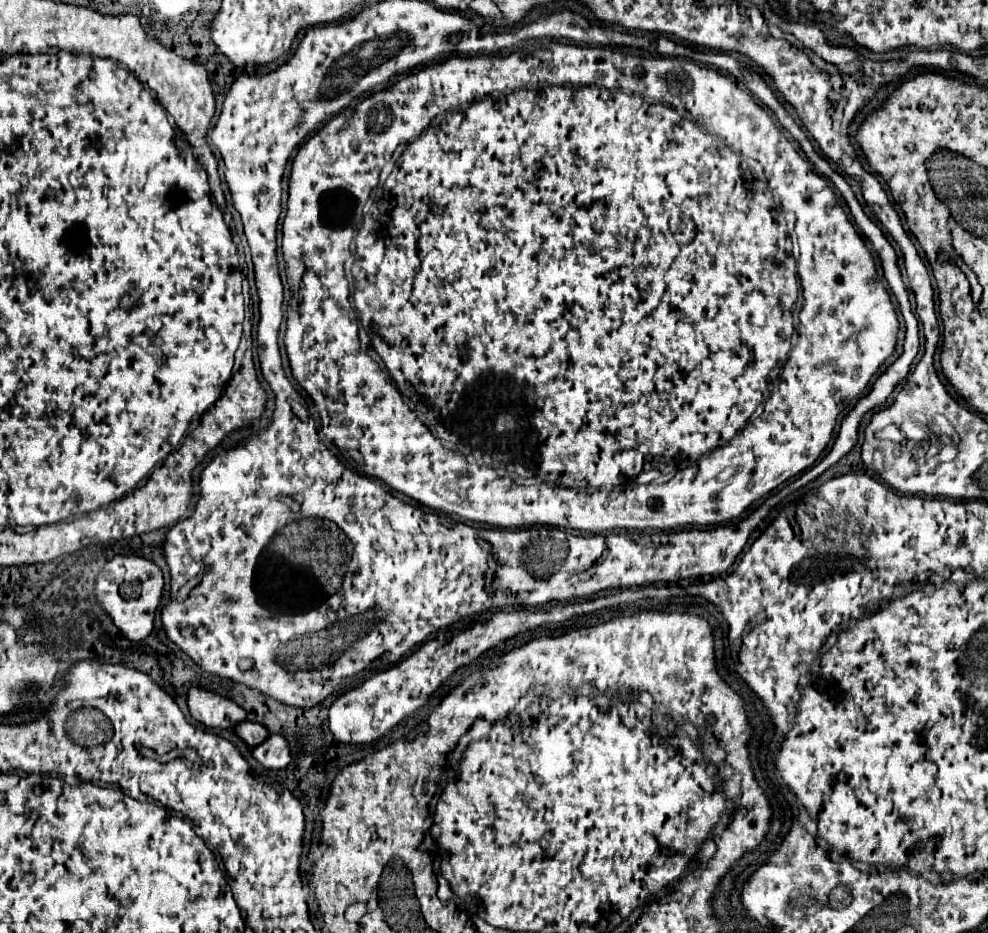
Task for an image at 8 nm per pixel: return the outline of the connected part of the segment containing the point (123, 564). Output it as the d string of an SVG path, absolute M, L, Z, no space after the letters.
M116 556L112 558L96 580L96 598L100 606L110 614L114 624L128 640L144 640L154 628L156 608L162 600L164 576L160 568L140 556Z

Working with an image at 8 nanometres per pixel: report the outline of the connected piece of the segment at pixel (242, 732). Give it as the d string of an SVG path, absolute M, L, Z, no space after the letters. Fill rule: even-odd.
M244 720L244 722L238 722L238 724L236 724L236 734L238 734L250 748L254 748L254 746L258 746L258 744L268 736L268 730L266 730L262 724L258 724L258 722L248 722L248 720Z

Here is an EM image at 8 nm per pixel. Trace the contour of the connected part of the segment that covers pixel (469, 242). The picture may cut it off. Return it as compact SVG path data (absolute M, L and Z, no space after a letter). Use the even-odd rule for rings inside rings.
M556 44L556 48L554 48L554 50L552 50L552 60L550 60L550 62L546 62L546 80L544 80L544 78L540 78L540 74L542 74L542 70L544 70L544 62L542 62L542 60L538 60L538 58L536 58L536 56L520 56L520 54L516 54L516 52L514 52L514 54L509 54L509 55L507 55L507 56L500 56L500 55L476 55L476 56L472 56L472 57L461 57L461 56L452 56L452 57L450 57L450 58L448 58L448 60L444 60L444 61L442 61L442 62L433 62L433 63L431 63L431 64L429 64L429 65L426 65L426 66L424 66L424 67L423 67L423 68L422 68L422 70L418 70L418 72L412 72L412 74L408 74L408 76L404 76L404 78L400 78L400 80L398 80L398 82L394 82L394 84L392 84L392 86L386 86L386 88L382 88L382 90L376 90L376 92L372 92L372 94L370 94L370 96L366 96L366 98L364 98L364 100L362 100L362 102L358 102L358 104L356 104L356 108L354 108L354 112L352 112L352 114L350 114L350 116L348 116L348 114L336 114L336 116L334 116L334 118L330 118L330 120L328 120L328 122L326 122L326 124L324 124L324 126L322 126L322 128L320 128L320 130L318 130L318 132L316 132L316 134L314 134L314 136L310 136L310 138L308 138L308 140L306 140L306 142L304 142L304 144L302 144L302 146L300 146L300 150L298 150L298 154L296 154L296 158L294 158L294 162L292 162L292 172L290 172L290 180L288 180L288 192L290 192L290 196L288 196L288 206L286 206L286 208L288 208L288 210L286 210L286 218L284 218L284 224L282 224L282 234L284 234L284 238L282 238L282 254L284 254L284 260L286 260L286 262L288 262L288 260L292 260L292 258L298 258L298 260L302 260L302 262L304 262L304 266L306 266L306 270L304 270L304 276L302 276L302 282L300 282L300 292L298 292L298 308L296 308L296 310L290 310L290 312L288 312L288 318L286 318L286 334L284 334L284 346L286 346L286 354L288 354L288 360L290 360L290 370L292 370L292 376L294 376L294 380L296 380L296 382L298 382L298 384L300 384L300 386L302 386L302 388L304 388L304 390L306 390L306 394L308 394L308 396L310 396L310 398L312 398L312 402L314 402L314 408L316 408L316 412L318 412L318 418L320 418L320 424L322 424L322 434L324 434L324 440L326 440L326 442L328 442L328 444L332 444L332 446L336 446L336 450L338 450L338 452L340 452L340 454L342 454L342 456L344 456L344 460L346 460L346 462L348 462L348 466L352 466L352 468L356 468L356 470L360 470L360 472L364 472L364 474L368 474L368 476L372 476L372 478L378 478L378 480L384 480L384 482L386 482L386 484L388 484L388 486L390 486L390 488L394 488L394 490L398 490L398 492L402 492L402 494L406 494L406 496L410 496L410 498L414 498L414 500L418 500L418 502L420 502L420 504L424 504L424 506L428 506L428 508L434 508L434 510L442 510L442 512L448 512L448 514L458 514L458 516L462 516L462 519L463 519L463 520L465 520L465 521L467 521L467 520L468 520L468 521L470 521L470 522L478 522L478 523L482 523L482 524L486 524L486 525L490 525L490 526L496 526L496 527L500 527L500 528L507 528L507 529L522 529L522 528L523 528L523 527L525 527L525 526L529 526L529 527L541 527L541 526L549 526L549 527L556 527L556 528L566 528L566 530L582 530L582 532L592 532L592 534L598 534L598 532L604 532L604 530L614 530L614 528L630 528L630 530L646 530L646 528L654 528L654 530L670 530L670 528L676 528L676 526L686 526L686 524L700 524L700 526L714 526L714 524L722 524L722 522L726 522L726 520L732 520L732 518L738 518L738 516L740 516L740 514L742 514L742 512L744 512L744 510L748 510L748 508L750 508L750 506L752 506L752 504L754 504L754 502L756 502L756 500L760 500L760 498L764 498L764 496L766 496L766 494L770 494L770 492L772 492L772 490L776 490L776 488L778 488L778 486L780 486L780 484L784 484L784 482L786 482L786 480L790 480L790 478L794 478L794 476L798 476L798 474L802 474L802 472L804 472L804 470L808 470L808 468L810 468L810 466L814 466L814 462L816 462L816 460L818 460L818 456L820 456L820 454L822 454L822 450L824 450L824 448L826 448L826 446L828 446L828 442L830 442L830 438L832 438L832 432L834 432L834 426L836 426L836 418L838 418L838 416L840 416L840 412L842 412L842 410L844 410L844 404L846 404L846 402L850 402L850 400L856 400L856 398L860 398L860 396L862 396L862 394L864 394L864 390L866 390L866 388L868 388L868 384L870 384L870 380L872 380L872 376L876 376L876 374L878 374L878 370L880 370L880 366L882 366L882 364L884 364L884 362L886 362L886 360L888 360L888 358L890 358L890 356L892 356L892 354L894 354L894 350L896 350L896 336L898 336L898 328L900 328L900 324L898 324L898 316L896 316L896 312L894 312L894 306L892 306L892 300L890 300L890 296L888 296L888 292L886 292L886 290L884 290L884 286L882 286L882 282L880 282L880 278L878 278L878 274L876 274L876 264L874 264L874 258L872 258L872 254L870 254L870 250L868 250L868 248L866 248L866 244L864 244L864 240L862 240L862 236L860 236L860 234L858 234L858 232L856 232L856 228L854 228L854 226L852 226L852 222L850 222L850 220L848 220L848 216L846 216L846 212L844 212L844 210L842 210L842 206L840 206L840 204L838 204L838 200L836 200L836 196L834 196L834 192L832 192L832 190L830 190L830 188L828 188L828 184L826 184L826 180L824 180L824 178L822 178L822 176L818 176L818 174L816 174L816 172L814 172L814 170L812 170L812 166L810 166L810 164L808 164L808 160L804 160L804 158L802 158L802 156L800 156L800 152L798 152L798 150L796 150L796 148L794 148L794 146L792 146L792 142L790 142L790 140L788 140L788 136L786 136L786 134L784 134L784 132L782 132L782 130L780 130L780 128L776 128L776 124L774 124L774 122L772 122L772 118L770 118L770 116L768 116L768 112L766 112L766 110L764 110L764 108L760 108L760 106L758 106L758 104L756 104L756 102L754 102L754 98L752 98L752 96L750 96L750 94L748 94L748 92L744 92L744 90L740 90L740 88L738 88L738 86L736 86L736 82L734 82L734 80L732 80L732 78L728 78L728 76L726 76L726 74L720 74L720 72L718 72L718 70L714 70L714 68L710 68L710 66L704 66L704 64L696 64L696 62L694 62L694 60L688 60L688 58L654 58L654 56L634 56L634 54L626 54L626 52L620 52L620 50L612 50L612 48L602 48L602 50L600 50L600 48L594 48L594 46L572 46L572 44ZM456 102L462 102L462 104L460 104L460 106L458 106L458 108L456 108L456 110L454 110L454 112L444 112L444 114L440 114L440 110L452 110L452 106L456 106ZM396 154L400 154L400 158L398 158L398 160L396 160L396 162L394 162L394 168L392 168L392 172L390 172L390 176L388 176L388 178L386 178L386 180L384 180L384 182L382 182L382 186L380 186L380 194L378 194L378 198L376 198L376 210L374 210L374 212L370 212L370 214L368 214L368 216L366 216L366 218L364 218L364 212L366 212L366 202L368 202L368 196L370 196L370 190L372 190L372 188L374 188L374 186L376 186L376 184L378 184L378 176L380 176L380 170L382 170L382 168L384 168L384 164L386 164L386 162L388 162L388 160L390 160L390 158L392 158L392 156L396 156ZM790 235L791 235L791 236L792 236L792 237L793 237L793 238L795 238L795 240L796 240L796 242L798 242L798 244L800 244L800 260L798 260L798 276L800 276L800 280L802 280L802 286L804 286L804 308L802 308L802 312L800 312L800 311L801 311L801 306L802 306L802 300L803 300L803 298L802 298L802 287L801 287L801 286L800 286L800 296L799 296L799 298L798 298L798 276L796 276L796 260L794 260L794 256L792 256L792 240L790 240ZM352 238L356 238L356 262L354 262L354 264L352 264L352 284L354 284L354 290L352 290L352 298L354 298L354 306L356 306L356 314L354 314L354 310L352 310L352 308L350 308L350 303L349 303L349 295L350 295L350 284L349 284L349 281L348 281L348 280L347 280L347 279L346 279L346 276L344 276L344 270L342 270L342 264L344 264L344 260L346 260L346 258L348 258L348 256L350 256L350 244L352 244ZM356 316L358 316L358 320L360 320L360 324L362 324L362 328L364 328L364 330L366 330L366 334L368 334L368 338L370 338L370 344L372 344L372 348L374 348L374 350L376 350L376 352L378 352L378 356L380 356L380 358L382 358L382 362L384 362L384 364L386 364L386 368L388 368L388 372L390 372L390 378L392 378L392 380L394 380L394 382L396 382L396 388L398 388L398 390L400 390L400 392L398 392L398 390L396 390L396 388L394 388L394 386L392 386L392 384L390 384L390 378L388 378L388 374L386 374L386 372L382 372L382 370L380 370L380 366L378 366L378 364L376 364L376 362L374 362L374 360L372 360L372 358L370 358L370 356L368 356L368 354L366 354L366 352L362 352L362 350L360 350L360 340L358 340L358 326L356 326ZM778 378L780 378L780 384L778 384L778 392L776 392L776 394L774 394L774 396L770 396L770 392L772 392L772 388L774 388L774 382L776 382L776 380L778 380ZM400 394L402 394L402 396L404 396L404 398L406 398L406 400L408 400L408 402L412 402L412 404L414 404L414 408L416 408L416 412L420 412L420 414L424 414L424 422L426 422L426 424L424 424L424 422L420 422L420 420L418 420L418 416L416 416L416 414L412 414L412 410L410 410L410 408L408 408L408 406L406 406L406 404L404 404L404 402L402 402L402 396L400 396ZM764 400L768 400L768 402L766 402L766 404L764 404L764 406L766 406L766 410L764 410L764 414L762 414L762 416L760 416L760 418L756 418L756 420L752 420L752 422L748 422L748 418L750 418L750 416L752 416L752 412L754 412L754 410L756 410L756 408L758 408L758 404L760 404L760 402L764 402ZM698 456L704 456L704 458L700 458L700 462L696 462L696 464L694 464L694 466L690 466L690 462L692 462L692 460L696 460L696 458L698 458ZM672 472L676 472L676 473L675 473L675 475L676 475L676 476L673 476L673 477L674 477L674 478L673 478L673 477L672 477L672 478L671 478L671 479L672 479L672 480L668 480L668 482L662 482L662 484L654 484L654 482L652 482L652 480L656 480L656 478L660 478L660 476L666 476L666 474L672 474ZM512 478L514 478L514 480L516 480L516 482L526 482L526 480L534 480L534 482L556 482L556 484L534 484L534 486L522 486L522 484L516 484L516 482L514 482L514 480L512 480Z

